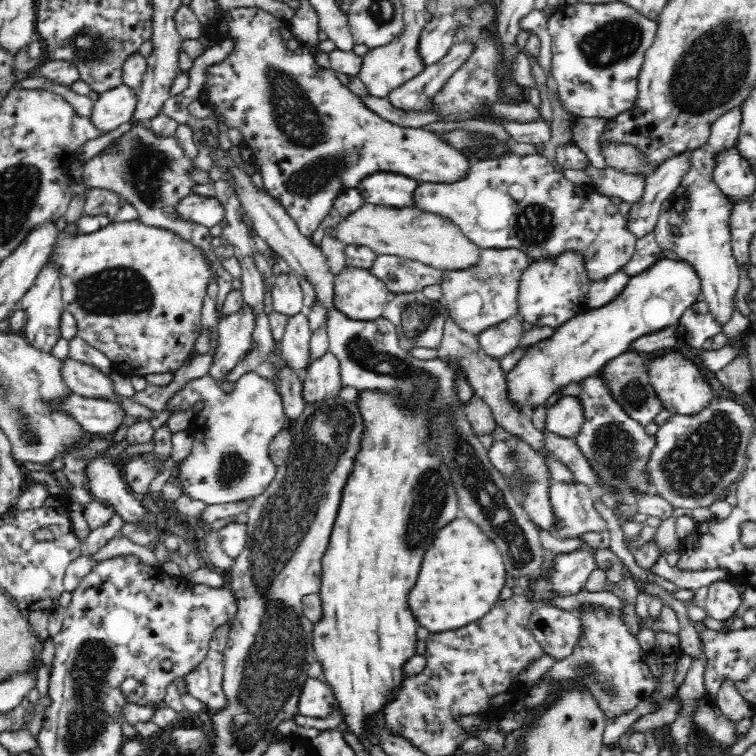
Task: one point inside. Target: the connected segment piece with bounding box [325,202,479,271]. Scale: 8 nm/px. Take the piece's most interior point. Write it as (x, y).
(414, 233)

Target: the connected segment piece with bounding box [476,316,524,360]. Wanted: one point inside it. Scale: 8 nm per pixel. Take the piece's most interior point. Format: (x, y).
(497, 341)

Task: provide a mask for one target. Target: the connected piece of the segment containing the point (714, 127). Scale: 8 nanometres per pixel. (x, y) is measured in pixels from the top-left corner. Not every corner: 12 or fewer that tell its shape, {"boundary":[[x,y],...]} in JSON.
{"boundary":[[742,104],[723,112],[710,126],[717,150],[737,144]]}

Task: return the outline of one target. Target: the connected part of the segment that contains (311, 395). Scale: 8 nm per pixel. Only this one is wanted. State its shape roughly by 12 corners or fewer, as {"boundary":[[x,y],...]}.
{"boundary":[[328,351],[303,374],[307,403],[344,387],[339,359]]}

